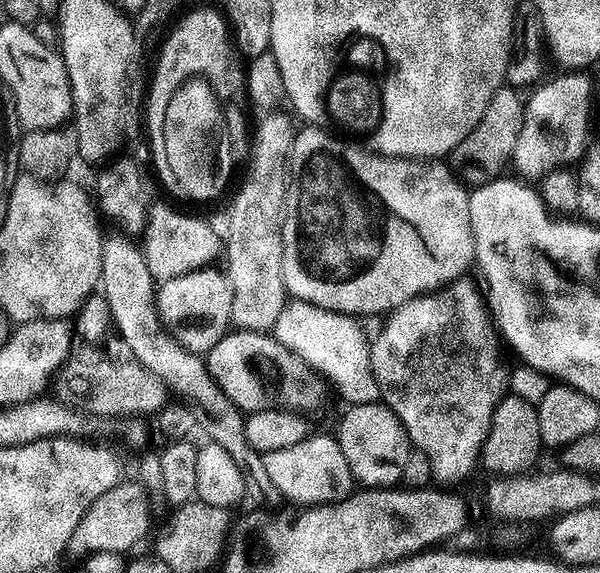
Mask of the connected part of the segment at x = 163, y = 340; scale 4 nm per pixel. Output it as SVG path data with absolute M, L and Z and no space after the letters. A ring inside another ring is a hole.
M124 235L109 236L103 245L103 261L100 289L111 311L111 322L117 327L125 345L131 350L129 356L161 376L169 392L179 400L194 406L199 415L184 429L184 433L171 433L169 440L190 442L200 448L216 445L225 448L242 472L243 499L241 506L247 512L270 511L283 504L283 497L266 472L263 454L250 446L245 433L245 414L234 406L225 393L214 383L208 364L201 354L190 352L162 330L156 313L156 285L147 267L143 250L131 238Z

